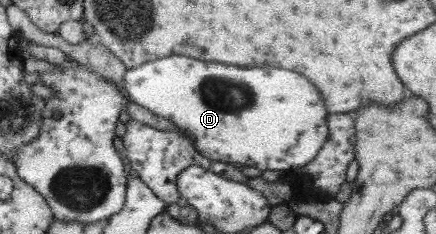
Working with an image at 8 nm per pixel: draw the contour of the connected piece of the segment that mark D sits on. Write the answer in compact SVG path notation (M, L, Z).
M167 56L127 69L123 92L128 100L157 116L168 118L174 126L193 138L196 153L211 161L235 167L247 166L263 171L290 172L305 167L329 139L327 110L317 88L301 74L285 68L241 68L209 64L187 56Z

